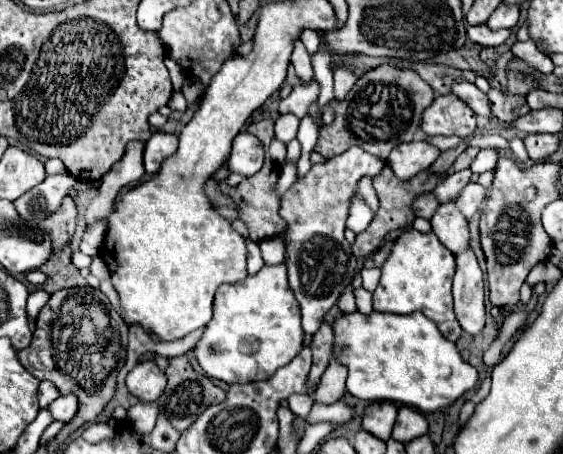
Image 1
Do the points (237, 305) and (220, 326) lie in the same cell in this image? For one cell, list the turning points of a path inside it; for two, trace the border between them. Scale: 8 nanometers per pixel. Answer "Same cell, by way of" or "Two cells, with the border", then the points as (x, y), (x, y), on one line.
Same cell, by way of (224, 314)

